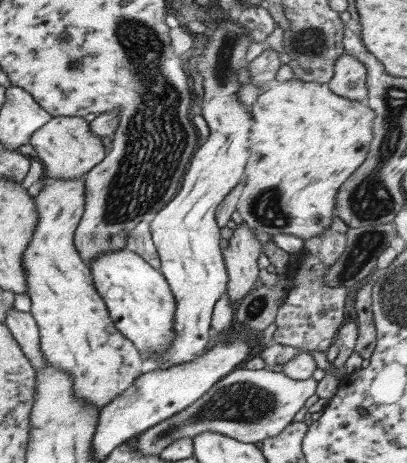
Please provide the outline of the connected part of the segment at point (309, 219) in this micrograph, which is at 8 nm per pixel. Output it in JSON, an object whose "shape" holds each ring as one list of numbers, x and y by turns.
{"shape":[[302,80,274,81,256,98,256,101,248,107,248,110,253,117,249,141,250,157,243,173,245,178,244,189,237,201,235,211,240,213,242,220,252,230,256,229,260,233,268,233,272,237,278,234,289,234,302,239,304,242,308,241,308,239,314,239,314,237,322,237,332,225,332,219,334,219,336,212,336,194,339,192,340,186,364,163,368,155,369,147,373,140,374,110,370,109,366,102,352,101,336,95,327,83,320,84]]}

